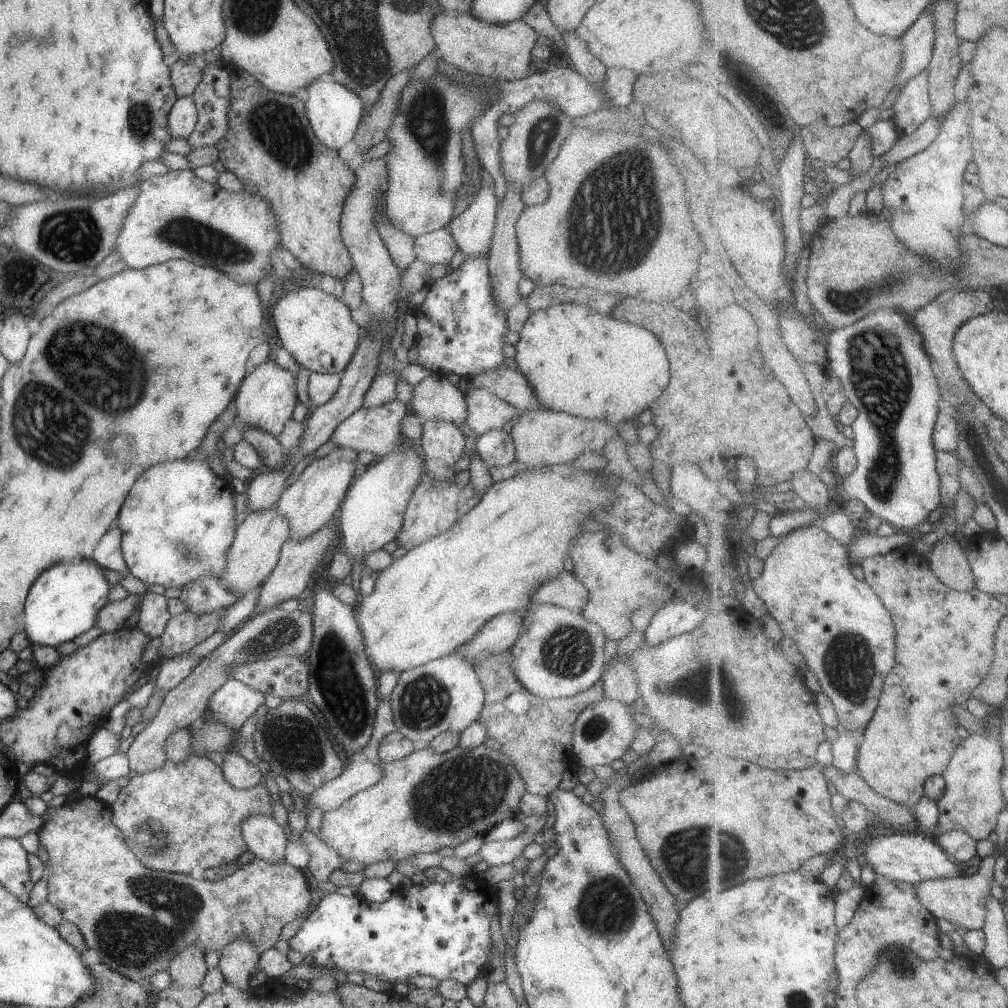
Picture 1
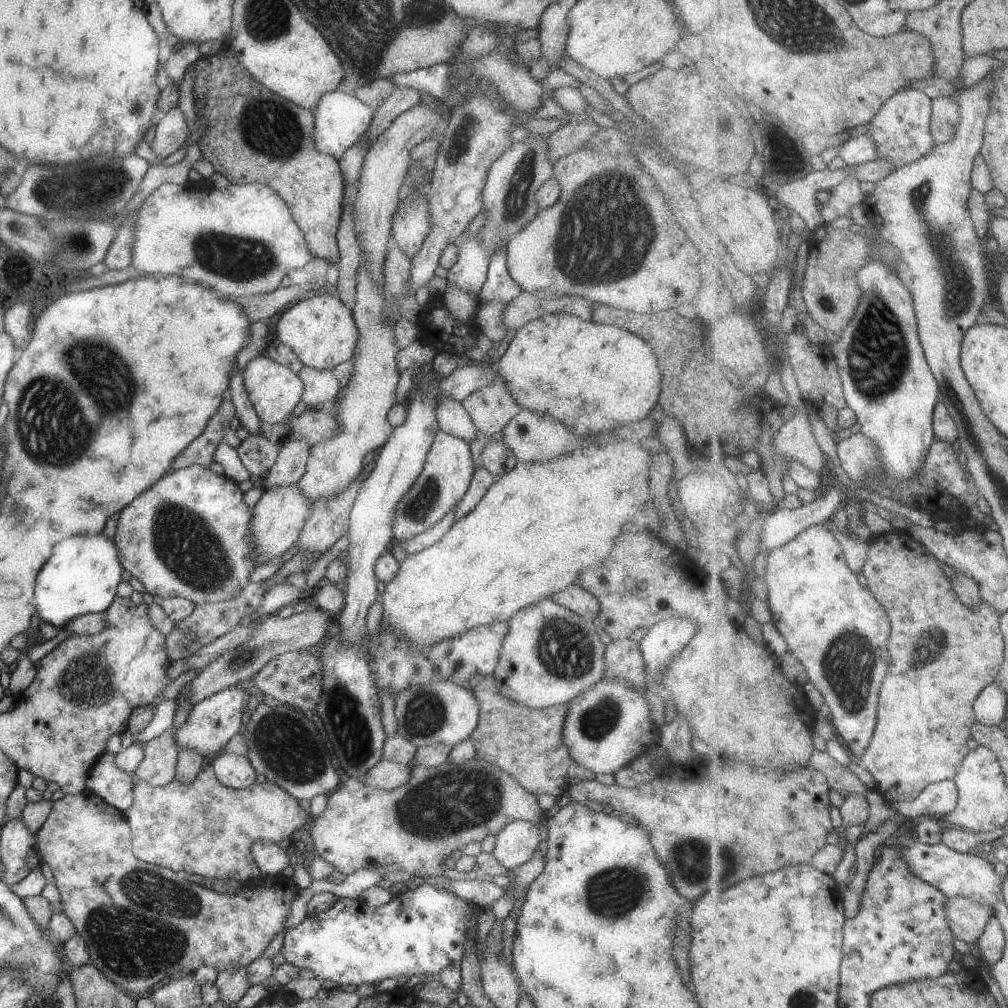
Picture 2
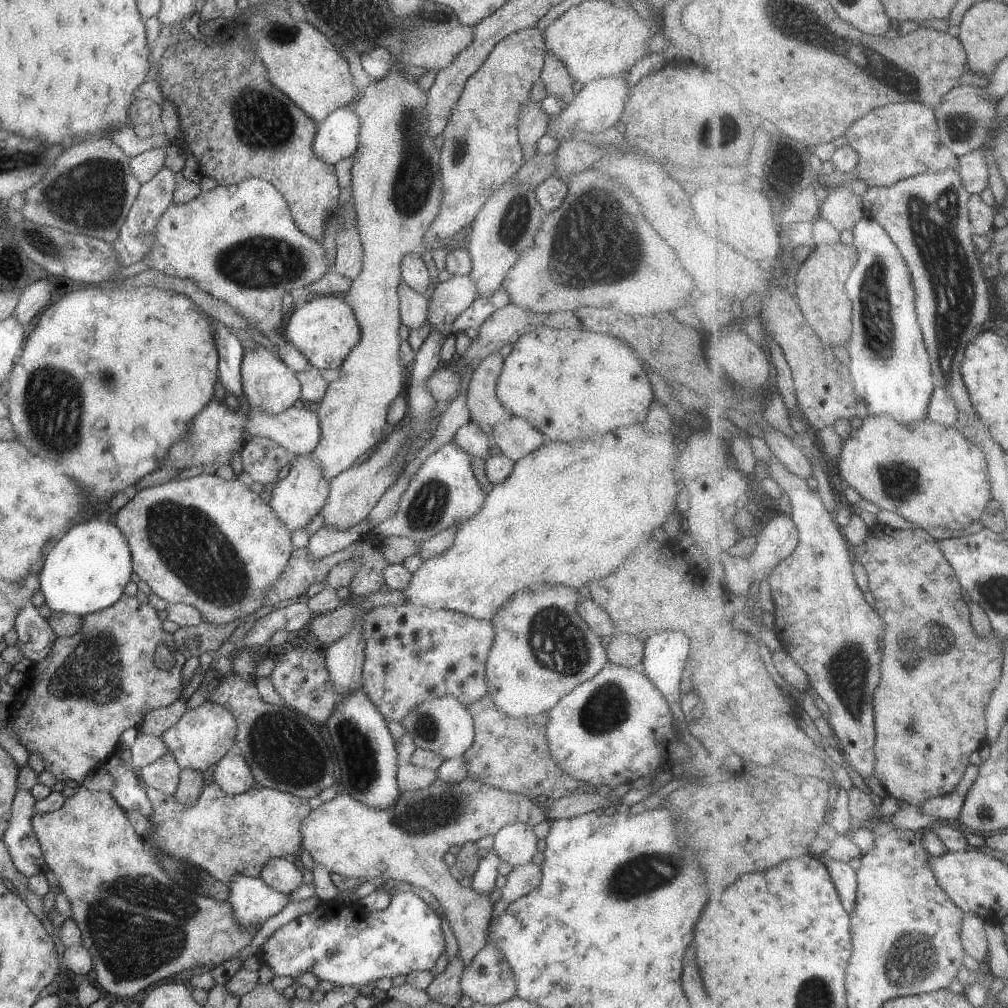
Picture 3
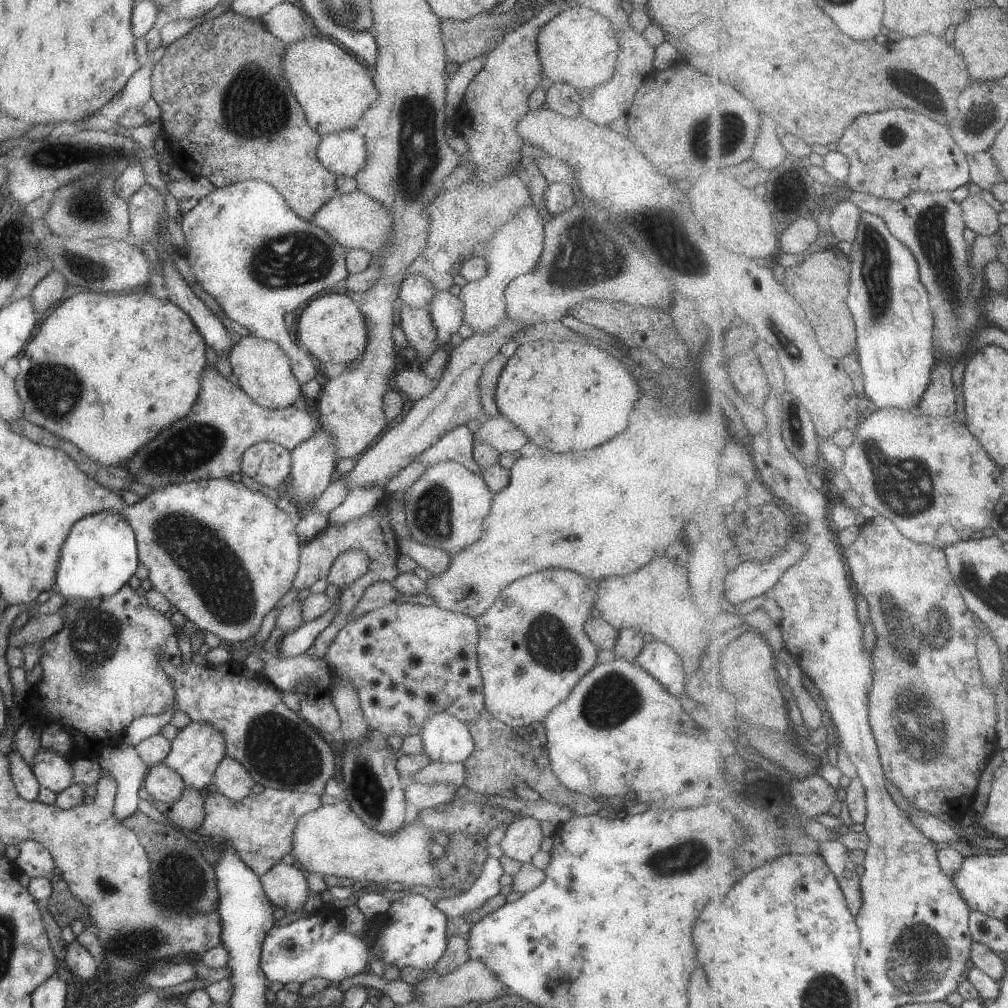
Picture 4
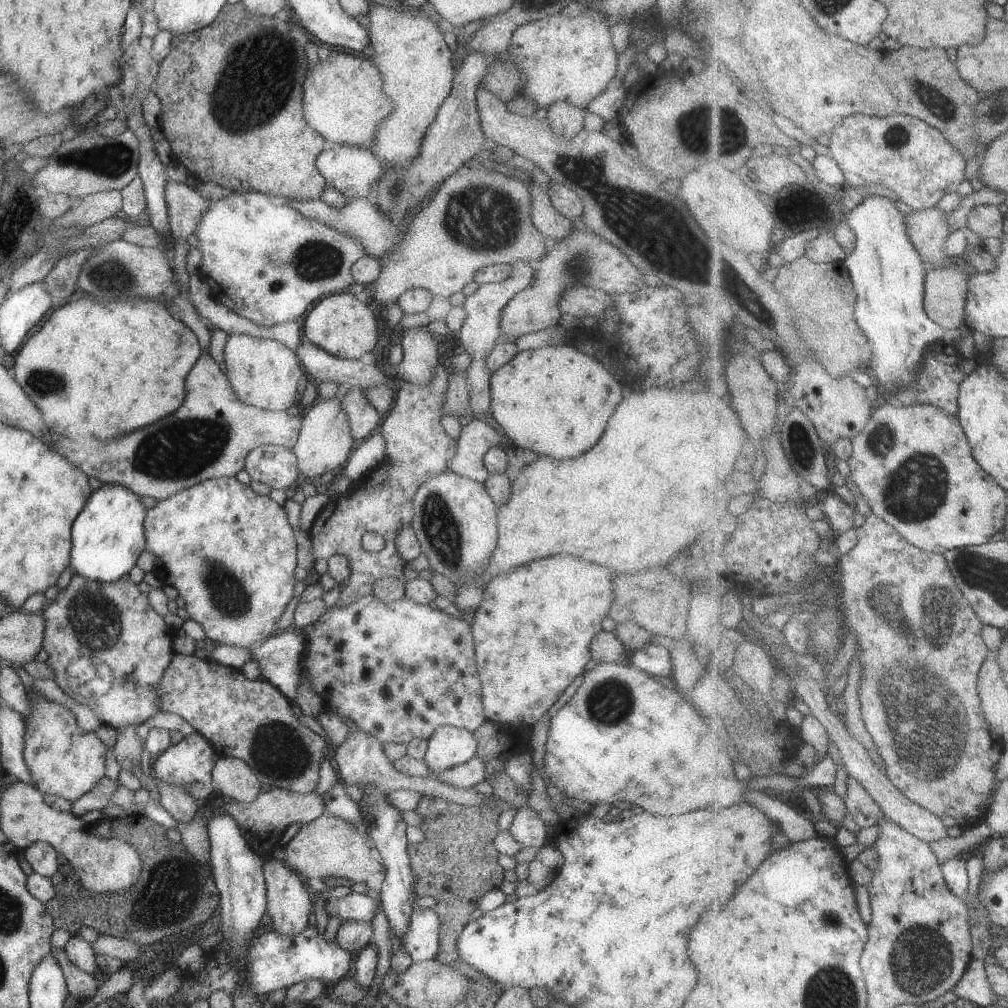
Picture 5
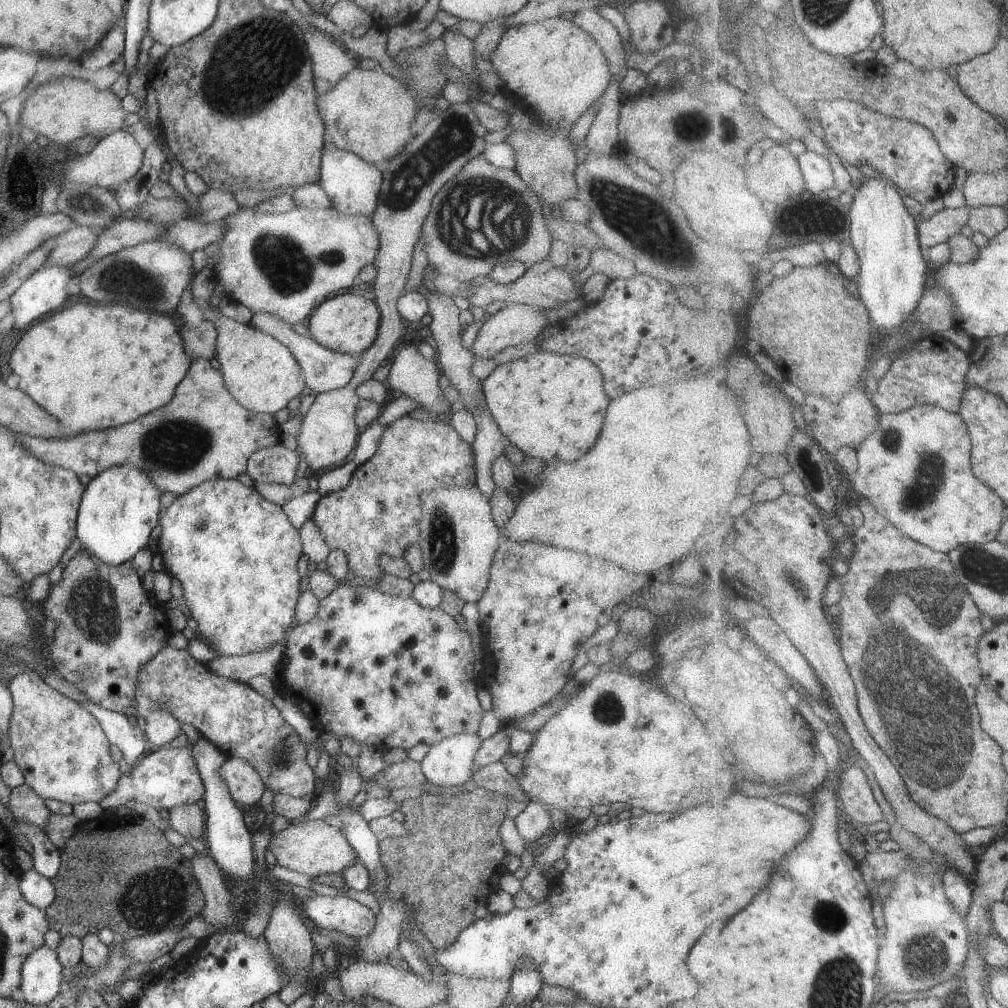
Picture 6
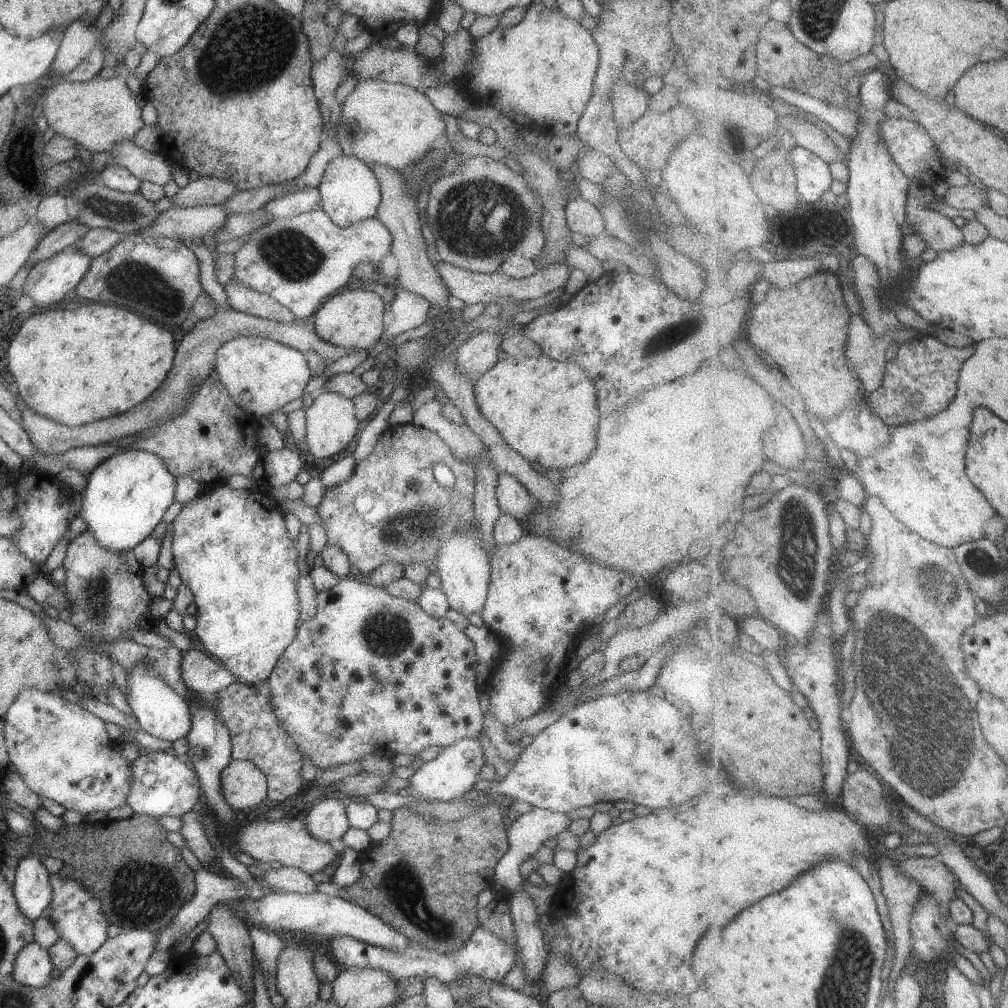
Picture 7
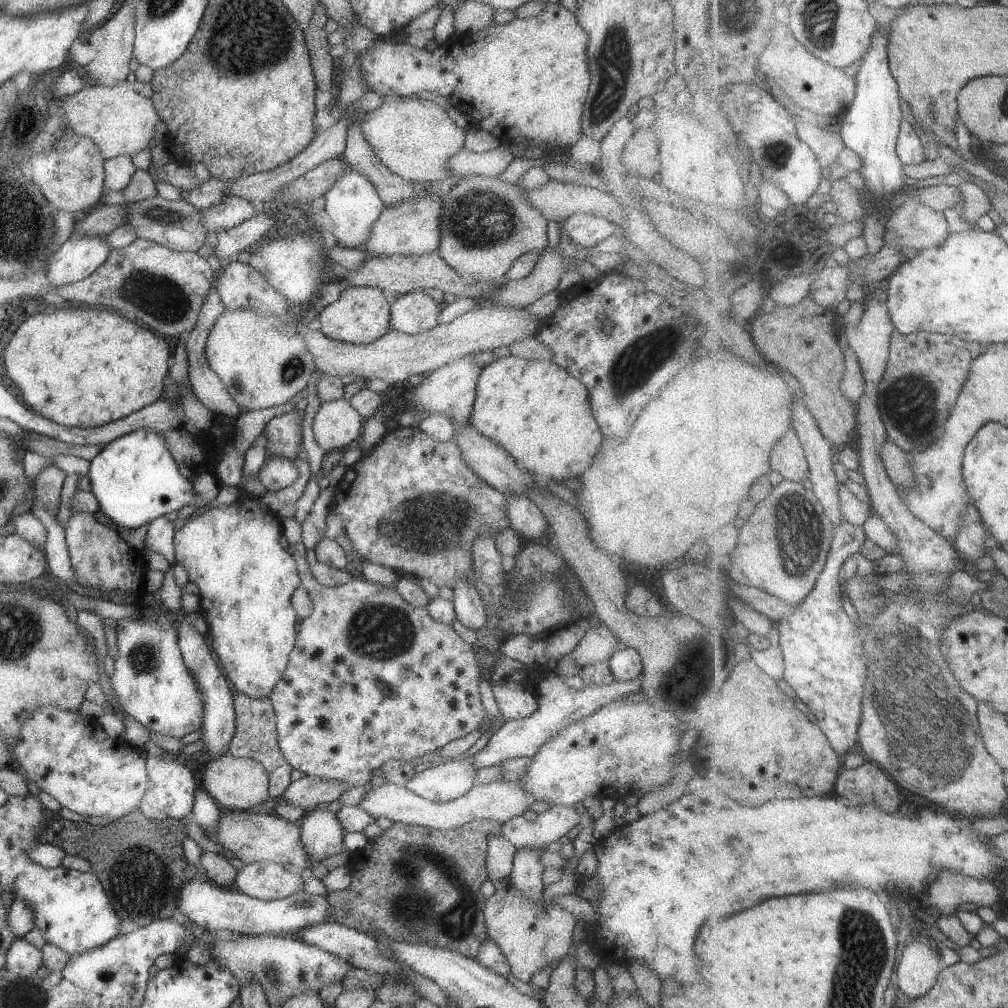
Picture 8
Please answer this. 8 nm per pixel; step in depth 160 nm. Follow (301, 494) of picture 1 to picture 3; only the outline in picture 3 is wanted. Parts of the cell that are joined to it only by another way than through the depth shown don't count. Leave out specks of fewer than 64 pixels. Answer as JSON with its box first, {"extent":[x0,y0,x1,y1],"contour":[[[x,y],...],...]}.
{"extent":[310,63,442,482],"contour":[[[391,63],[389,72],[380,79],[369,83],[363,89],[362,96],[356,98],[349,106],[350,109],[358,115],[360,120],[360,127],[358,128],[358,145],[355,152],[352,154],[353,160],[350,168],[351,186],[349,191],[351,192],[352,207],[356,214],[356,229],[358,230],[362,246],[362,267],[359,274],[352,280],[347,293],[349,302],[351,302],[352,311],[354,312],[360,328],[360,339],[358,340],[358,343],[347,353],[344,361],[340,364],[338,378],[328,382],[324,396],[319,402],[319,410],[317,410],[316,413],[319,420],[320,438],[314,446],[313,451],[310,453],[310,456],[313,459],[313,462],[317,462],[317,464],[319,464],[319,468],[321,468],[321,476],[323,476],[323,480],[327,480],[327,482],[331,481],[335,476],[337,476],[337,474],[344,472],[347,468],[350,468],[359,456],[365,454],[365,452],[369,453],[373,447],[377,446],[384,439],[387,432],[386,412],[391,405],[391,402],[393,402],[393,400],[395,400],[395,398],[397,398],[401,393],[404,393],[404,389],[406,387],[406,376],[402,370],[403,366],[399,364],[398,350],[401,340],[399,335],[397,335],[397,328],[400,324],[397,294],[397,287],[400,283],[400,264],[405,253],[415,253],[420,255],[425,252],[421,238],[425,234],[427,227],[431,224],[431,221],[436,217],[442,197],[442,180],[439,174],[440,148],[435,146],[433,138],[429,138],[429,136],[422,136],[424,129],[428,128],[426,92],[417,85],[415,79],[408,79],[404,70],[402,73],[397,67],[393,68],[393,66],[395,66],[395,64]]]}

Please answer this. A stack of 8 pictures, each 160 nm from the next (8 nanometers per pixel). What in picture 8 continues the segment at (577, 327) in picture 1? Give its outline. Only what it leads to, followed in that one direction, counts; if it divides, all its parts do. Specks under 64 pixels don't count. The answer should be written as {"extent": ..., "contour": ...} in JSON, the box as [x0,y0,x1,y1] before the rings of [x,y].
{"extent":[467,355,603,484],"contour":[[[510,355],[495,359],[481,369],[467,420],[477,432],[501,446],[523,471],[542,481],[551,479],[562,484],[568,478],[578,477],[585,470],[585,466],[591,464],[601,444],[603,436],[589,408],[587,388],[577,378],[567,374],[563,368],[556,366],[552,361],[531,361]]]}

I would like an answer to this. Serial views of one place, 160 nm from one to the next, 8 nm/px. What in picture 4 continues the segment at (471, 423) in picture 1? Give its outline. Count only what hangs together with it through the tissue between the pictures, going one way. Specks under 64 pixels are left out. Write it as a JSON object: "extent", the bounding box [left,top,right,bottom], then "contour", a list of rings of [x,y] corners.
{"extent":[477,354,507,419],"contour":[[[495,354],[493,358],[485,362],[481,375],[479,376],[477,384],[479,402],[481,404],[481,410],[483,410],[483,414],[487,419],[501,415],[501,412],[497,410],[497,406],[495,405],[494,391],[499,374],[505,367],[507,360],[503,354]]]}

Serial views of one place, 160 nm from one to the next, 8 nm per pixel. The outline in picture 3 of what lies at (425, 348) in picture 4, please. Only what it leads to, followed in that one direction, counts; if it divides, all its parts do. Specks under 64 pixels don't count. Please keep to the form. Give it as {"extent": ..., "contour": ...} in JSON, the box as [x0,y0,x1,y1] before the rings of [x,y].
{"extent":[397,278,428,328],"contour":[[[401,278],[397,287],[398,313],[400,323],[411,328],[421,328],[426,322],[428,313],[428,301],[424,296],[412,291]]]}

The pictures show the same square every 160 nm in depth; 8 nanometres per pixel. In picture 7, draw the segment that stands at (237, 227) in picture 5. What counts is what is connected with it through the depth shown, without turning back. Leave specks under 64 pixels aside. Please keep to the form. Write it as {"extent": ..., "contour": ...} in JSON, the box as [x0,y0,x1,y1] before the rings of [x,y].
{"extent":[233,208,391,321],"contour":[[[321,208],[291,218],[270,220],[251,232],[250,239],[234,253],[233,278],[239,283],[269,295],[288,308],[298,321],[309,320],[321,304],[353,279],[352,270],[357,263],[370,262],[376,266],[380,258],[390,252],[391,233],[381,221],[373,217],[358,220],[348,227],[339,228]]]}

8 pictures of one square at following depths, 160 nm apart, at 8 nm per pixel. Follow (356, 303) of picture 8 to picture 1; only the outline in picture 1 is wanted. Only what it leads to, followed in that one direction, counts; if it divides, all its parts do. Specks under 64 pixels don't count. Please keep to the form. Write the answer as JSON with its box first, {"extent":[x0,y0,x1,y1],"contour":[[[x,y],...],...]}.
{"extent":[271,287,362,374],"contour":[[[314,287],[283,294],[271,312],[278,344],[301,368],[319,374],[341,373],[349,363],[362,335],[350,314],[339,298]]]}

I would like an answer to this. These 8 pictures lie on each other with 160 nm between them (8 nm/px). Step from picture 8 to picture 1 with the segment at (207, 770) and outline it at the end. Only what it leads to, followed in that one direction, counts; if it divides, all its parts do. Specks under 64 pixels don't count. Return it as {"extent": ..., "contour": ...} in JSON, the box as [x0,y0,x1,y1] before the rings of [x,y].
{"extent":[221,750,263,790],"contour":[[[227,750],[223,754],[224,763],[221,771],[225,781],[233,788],[247,790],[263,780],[258,768],[245,760],[243,756]]]}

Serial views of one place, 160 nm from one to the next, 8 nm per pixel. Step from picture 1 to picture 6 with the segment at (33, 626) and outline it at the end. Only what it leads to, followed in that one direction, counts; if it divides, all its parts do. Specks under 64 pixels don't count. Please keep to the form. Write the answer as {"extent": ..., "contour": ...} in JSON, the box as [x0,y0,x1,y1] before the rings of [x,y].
{"extent":[75,465,162,565],"contour":[[[113,465],[112,467],[102,470],[95,476],[92,476],[89,482],[84,486],[76,514],[75,519],[75,536],[80,540],[80,548],[85,549],[92,557],[99,559],[105,565],[118,565],[124,560],[129,560],[132,556],[141,548],[147,546],[149,540],[149,534],[151,530],[155,528],[160,517],[161,507],[159,506],[159,496],[162,492],[153,484],[153,481],[143,472],[141,469],[135,467],[129,467],[127,465]]]}

